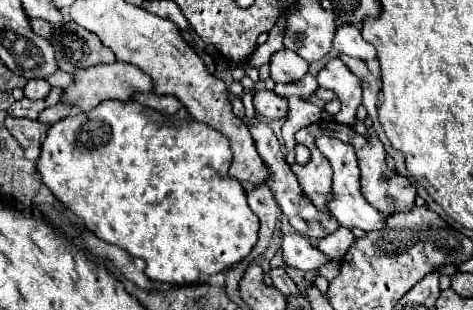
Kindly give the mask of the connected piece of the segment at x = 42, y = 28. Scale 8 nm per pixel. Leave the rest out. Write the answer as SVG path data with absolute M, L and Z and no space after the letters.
M31 20L31 28L33 28L35 34L39 34L43 38L53 36L53 24L49 24L47 20Z

